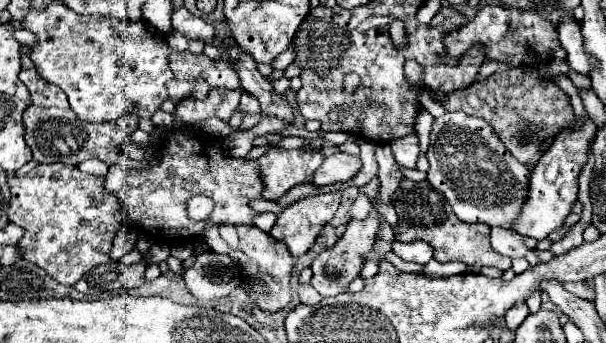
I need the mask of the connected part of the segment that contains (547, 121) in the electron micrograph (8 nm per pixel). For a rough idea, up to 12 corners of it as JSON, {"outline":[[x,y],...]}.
{"outline":[[515,67],[437,99],[539,161],[573,119],[567,93]]}

